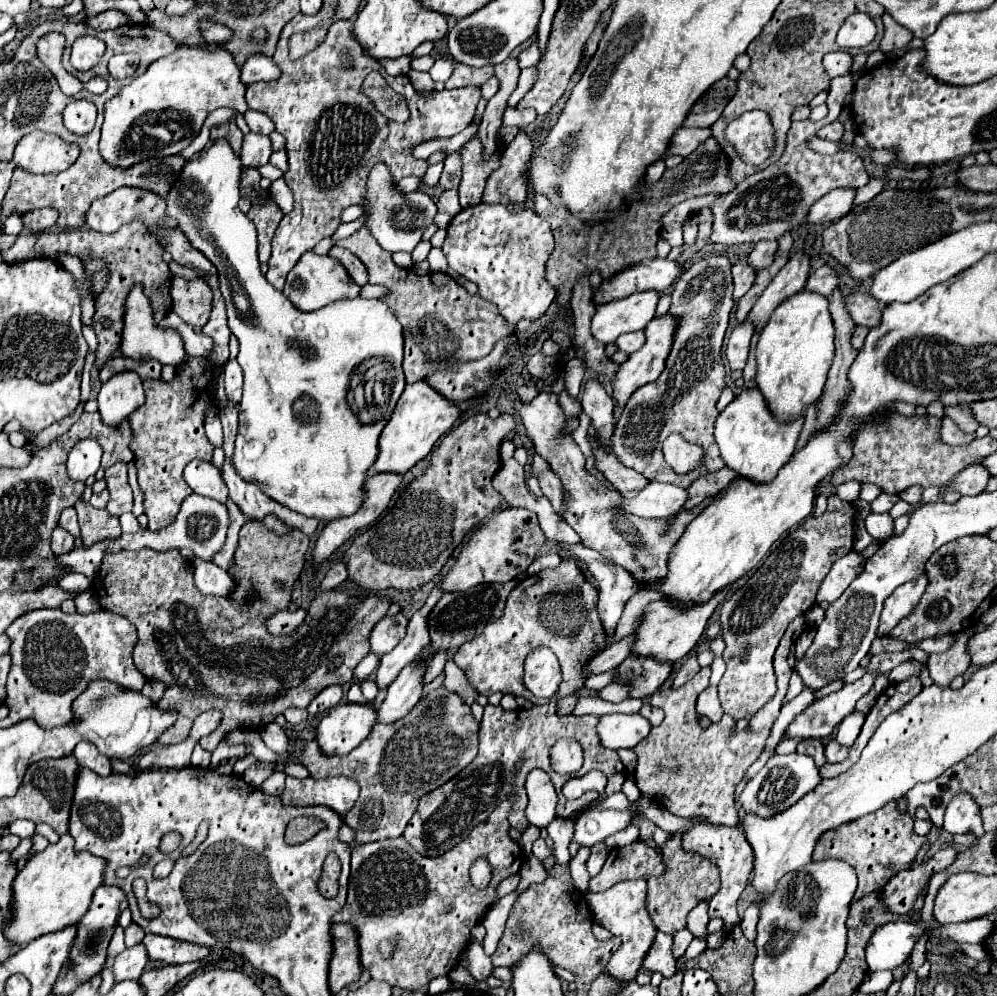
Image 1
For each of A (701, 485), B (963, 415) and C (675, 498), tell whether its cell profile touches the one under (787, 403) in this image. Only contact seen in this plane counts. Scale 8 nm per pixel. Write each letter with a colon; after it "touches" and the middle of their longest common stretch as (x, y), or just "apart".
A: apart
B: apart
C: apart

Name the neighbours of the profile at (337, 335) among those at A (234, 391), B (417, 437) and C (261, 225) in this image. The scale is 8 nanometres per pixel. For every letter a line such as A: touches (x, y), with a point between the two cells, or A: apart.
A: touches (242, 379)
B: touches (378, 451)
C: touches (256, 237)

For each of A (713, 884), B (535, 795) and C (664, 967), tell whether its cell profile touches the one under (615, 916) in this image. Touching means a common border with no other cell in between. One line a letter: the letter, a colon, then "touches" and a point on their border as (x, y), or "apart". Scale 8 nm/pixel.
A: touches (647, 908)
B: apart
C: touches (648, 949)

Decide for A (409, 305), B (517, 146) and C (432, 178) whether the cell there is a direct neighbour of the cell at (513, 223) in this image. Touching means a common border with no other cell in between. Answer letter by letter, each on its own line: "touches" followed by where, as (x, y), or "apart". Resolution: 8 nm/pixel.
A: touches (497, 309)
B: touches (493, 202)
C: apart

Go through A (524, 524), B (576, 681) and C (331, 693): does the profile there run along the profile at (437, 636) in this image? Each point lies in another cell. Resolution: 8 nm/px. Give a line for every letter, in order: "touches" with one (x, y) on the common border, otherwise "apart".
A: touches (482, 583)
B: touches (489, 621)
C: apart

